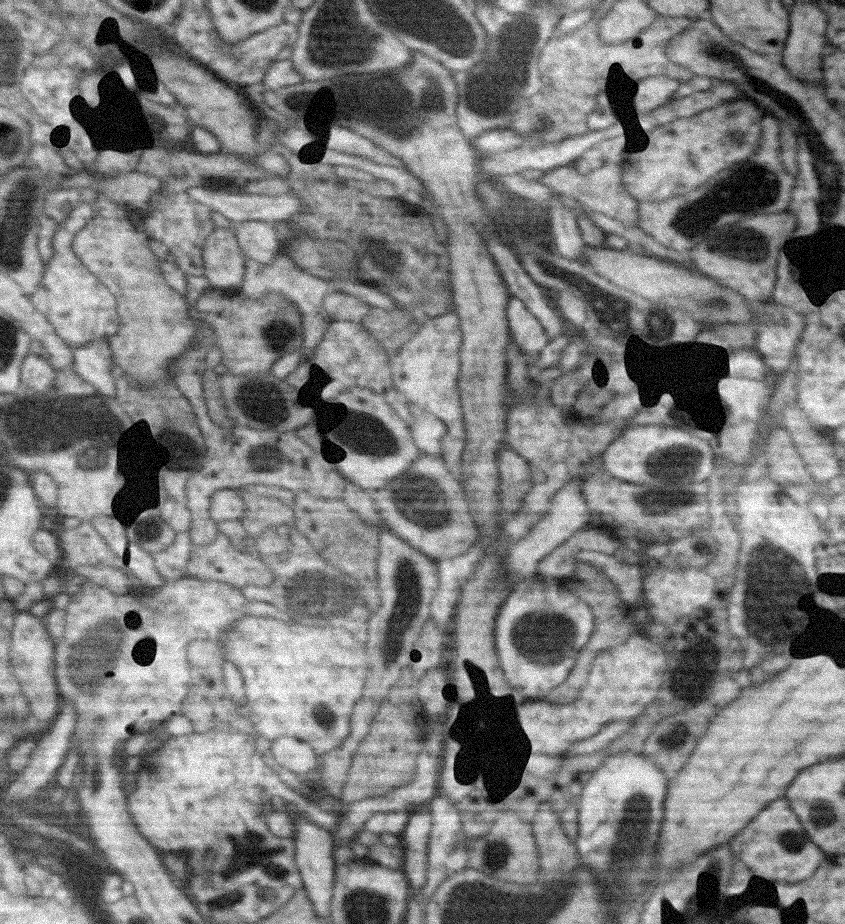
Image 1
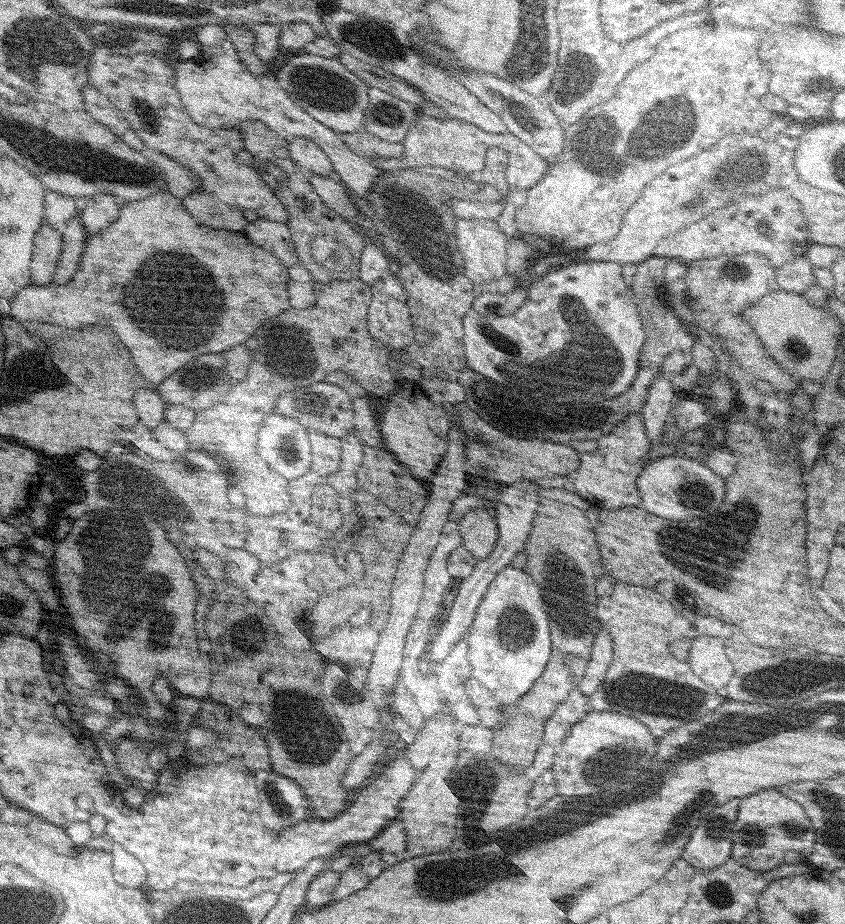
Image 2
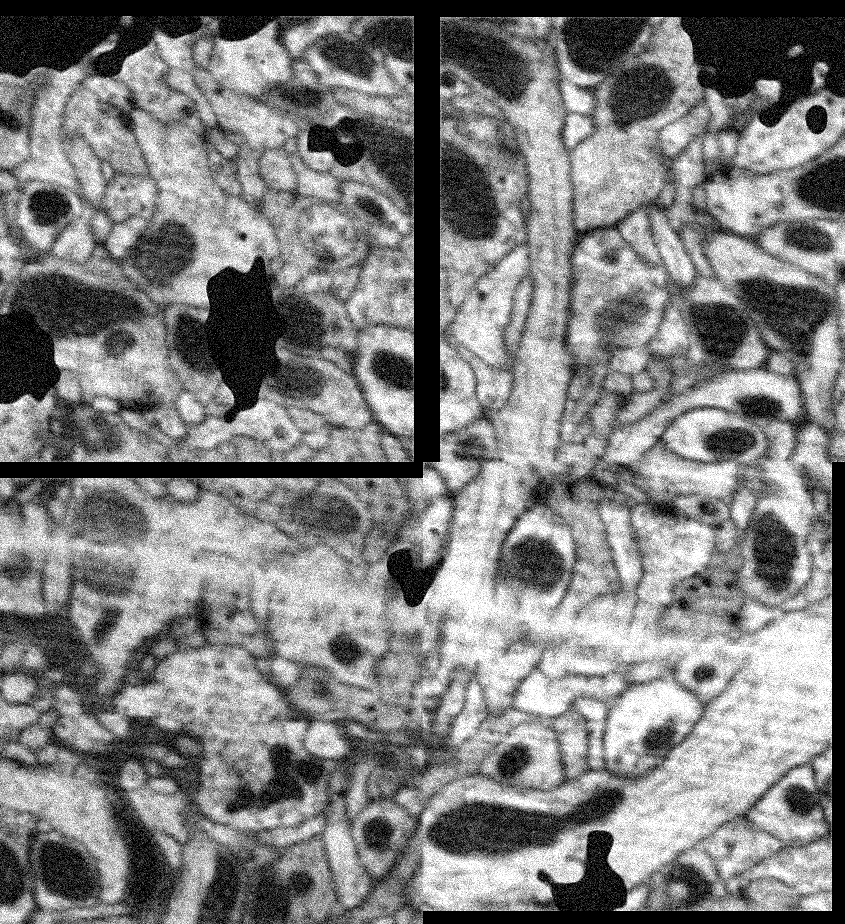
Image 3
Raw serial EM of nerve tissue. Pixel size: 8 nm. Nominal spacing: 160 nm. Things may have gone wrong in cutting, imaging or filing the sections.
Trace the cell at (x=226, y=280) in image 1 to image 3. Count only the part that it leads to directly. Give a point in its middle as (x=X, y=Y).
(x=276, y=171)

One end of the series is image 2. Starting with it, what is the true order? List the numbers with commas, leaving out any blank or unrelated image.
2, 3, 1

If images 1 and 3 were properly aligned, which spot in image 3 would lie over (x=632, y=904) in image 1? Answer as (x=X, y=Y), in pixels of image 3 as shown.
(x=635, y=848)

